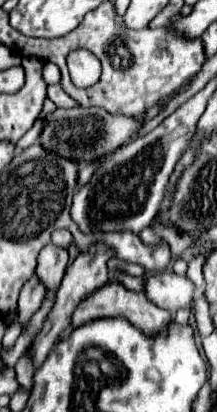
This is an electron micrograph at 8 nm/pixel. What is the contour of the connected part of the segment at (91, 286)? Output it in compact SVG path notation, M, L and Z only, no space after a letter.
M94 246L88 254L82 254L78 256L68 268L66 268L66 274L62 278L62 286L58 288L56 292L56 304L48 316L48 320L44 322L44 326L40 328L34 344L32 344L32 350L34 350L34 360L36 360L36 368L46 360L48 352L52 350L54 342L56 342L56 336L60 336L60 332L64 332L64 328L68 328L72 324L72 314L76 310L76 306L88 298L90 294L94 294L98 288L102 288L104 284L108 284L110 276L108 276L108 270L106 270L106 260L110 256L110 250L106 246Z

